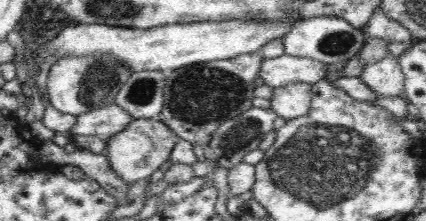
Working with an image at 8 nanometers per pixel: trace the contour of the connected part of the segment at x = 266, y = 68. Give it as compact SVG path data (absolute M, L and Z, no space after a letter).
M284 54L278 58L264 58L258 76L272 88L298 83L316 84L325 78L326 64Z

